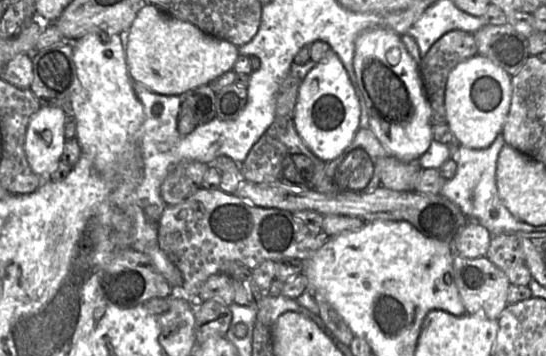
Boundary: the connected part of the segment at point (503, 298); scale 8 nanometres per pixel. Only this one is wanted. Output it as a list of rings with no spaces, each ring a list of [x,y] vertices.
[[[455,254],[453,258],[453,270],[466,313],[497,320],[508,305],[507,295],[511,283],[506,274],[486,257],[465,258],[458,254]]]

